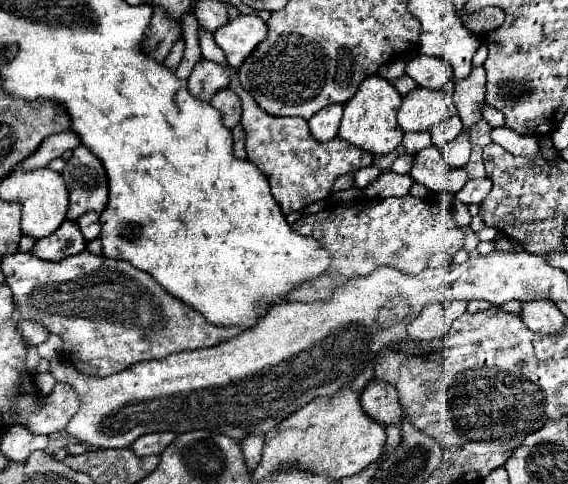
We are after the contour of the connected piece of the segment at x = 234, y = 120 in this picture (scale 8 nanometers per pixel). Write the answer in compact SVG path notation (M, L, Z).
M224 87L224 89L216 91L216 95L212 97L210 103L212 103L212 107L216 107L222 113L224 125L228 129L232 129L240 123L240 119L242 119L242 101L230 87Z

